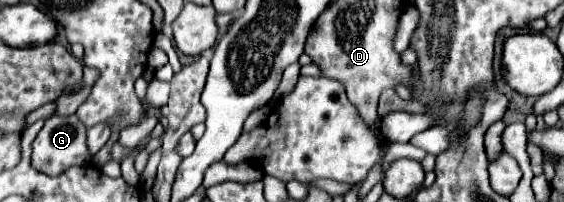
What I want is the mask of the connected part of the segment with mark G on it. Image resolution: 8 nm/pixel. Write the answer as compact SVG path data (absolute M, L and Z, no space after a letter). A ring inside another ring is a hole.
M67 115L67 117L49 117L45 119L43 129L39 131L39 135L33 141L33 155L31 155L31 165L37 171L43 171L45 175L61 175L63 171L67 171L69 167L75 165L85 165L91 161L91 155L87 153L87 127L75 117L75 115Z

